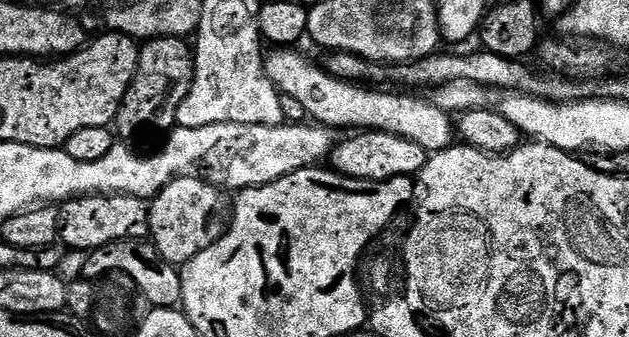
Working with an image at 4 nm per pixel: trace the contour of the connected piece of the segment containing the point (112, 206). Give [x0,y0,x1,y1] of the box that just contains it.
[58,193,150,251]

